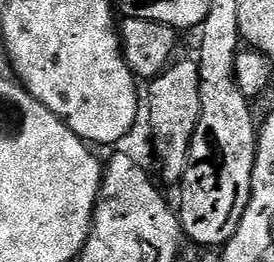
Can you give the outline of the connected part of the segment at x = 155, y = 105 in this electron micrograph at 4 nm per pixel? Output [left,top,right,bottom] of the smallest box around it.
[145,59,201,186]

